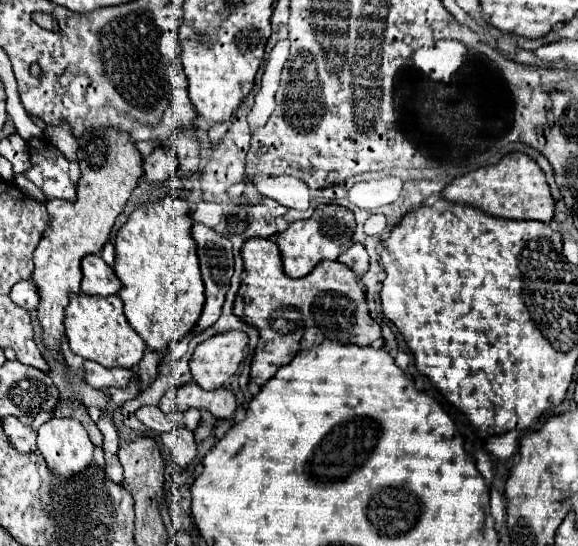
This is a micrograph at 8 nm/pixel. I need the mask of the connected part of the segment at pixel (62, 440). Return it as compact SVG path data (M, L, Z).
M51 418L39 428L37 448L47 468L57 478L71 478L87 470L93 462L95 446L87 430L73 418Z

